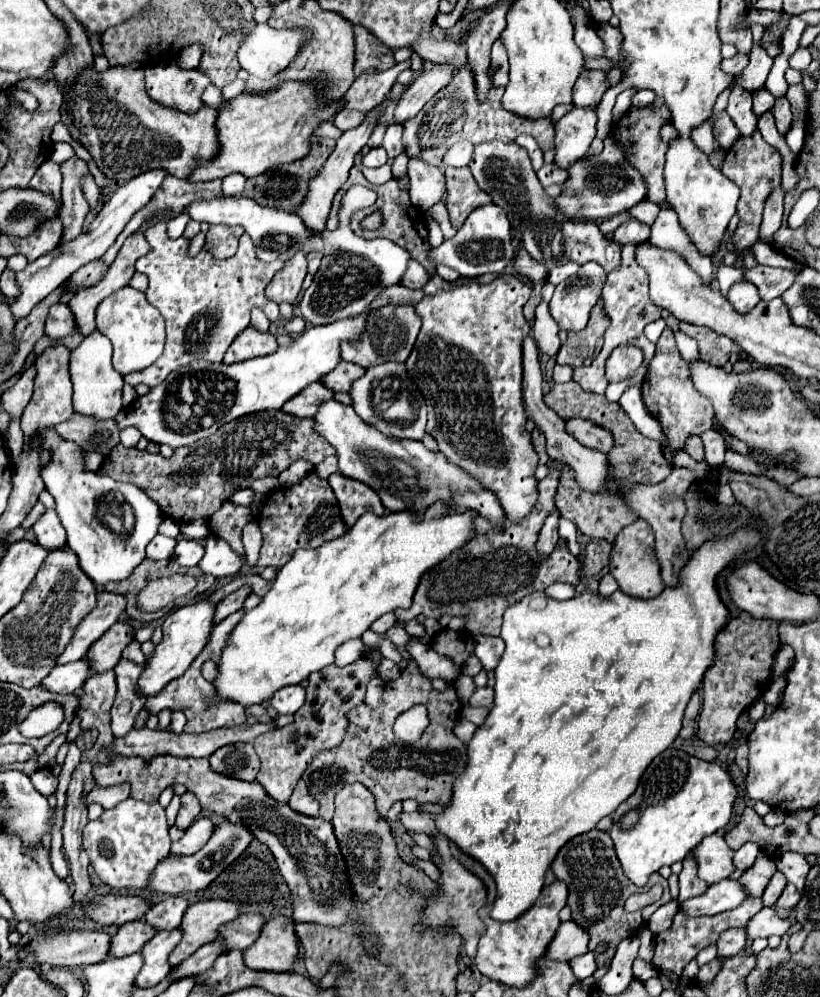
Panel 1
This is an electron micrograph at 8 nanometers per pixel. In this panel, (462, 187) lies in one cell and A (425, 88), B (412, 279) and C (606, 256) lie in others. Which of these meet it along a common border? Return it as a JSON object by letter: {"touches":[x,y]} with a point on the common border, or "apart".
{"A":"apart","B":"apart","C":{"touches":[479,185]}}

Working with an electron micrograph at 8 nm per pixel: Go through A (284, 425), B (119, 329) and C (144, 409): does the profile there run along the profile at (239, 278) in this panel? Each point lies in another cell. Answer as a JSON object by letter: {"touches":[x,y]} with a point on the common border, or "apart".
{"A":"apart","B":{"touches":[164,339]},"C":{"touches":[186,365]}}

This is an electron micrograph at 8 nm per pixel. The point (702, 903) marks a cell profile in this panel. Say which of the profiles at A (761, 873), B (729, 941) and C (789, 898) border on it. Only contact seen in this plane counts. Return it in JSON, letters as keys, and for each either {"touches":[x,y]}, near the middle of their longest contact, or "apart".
{"A":{"touches":[744,887]},"B":"apart","C":"apart"}

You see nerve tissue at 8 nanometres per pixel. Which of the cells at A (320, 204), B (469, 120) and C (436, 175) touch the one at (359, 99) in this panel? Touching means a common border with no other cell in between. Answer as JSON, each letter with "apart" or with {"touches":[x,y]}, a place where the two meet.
{"A":{"touches":[375,106]},"B":"apart","C":"apart"}

